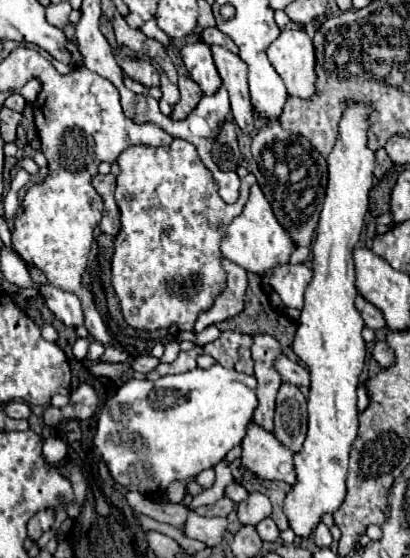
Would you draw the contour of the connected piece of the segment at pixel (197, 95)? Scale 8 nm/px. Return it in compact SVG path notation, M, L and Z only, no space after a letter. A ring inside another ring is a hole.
M185 74L179 76L179 90L181 90L181 100L177 104L177 108L173 110L173 120L185 120L189 116L189 112L199 104L203 92L201 88Z

